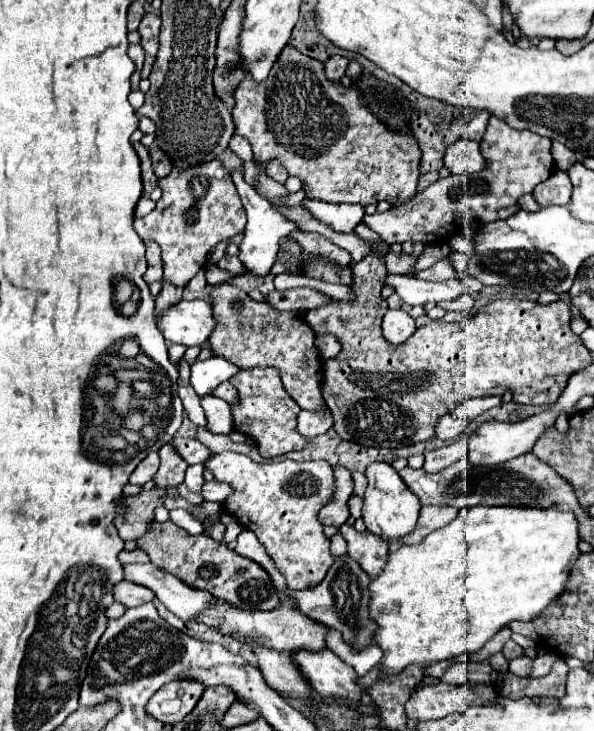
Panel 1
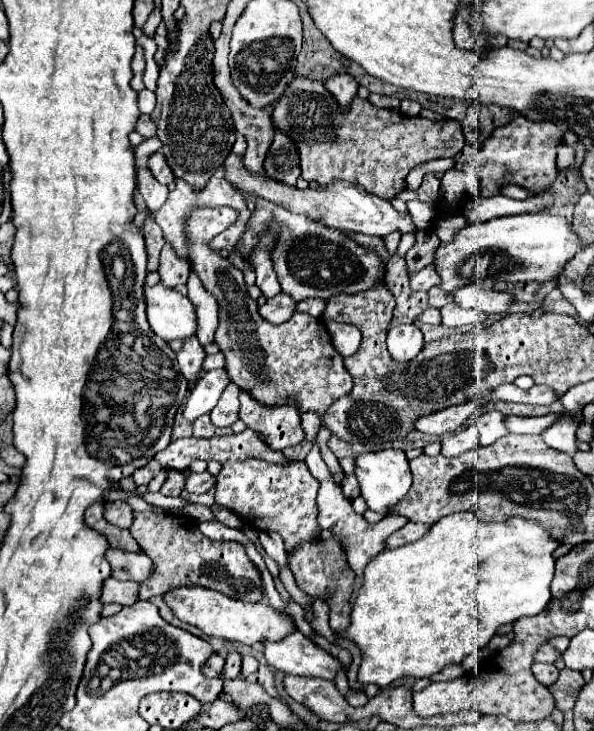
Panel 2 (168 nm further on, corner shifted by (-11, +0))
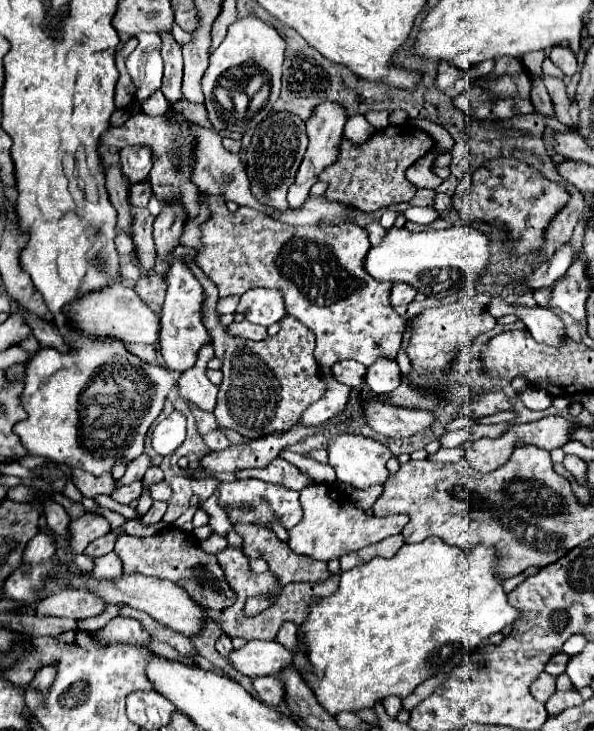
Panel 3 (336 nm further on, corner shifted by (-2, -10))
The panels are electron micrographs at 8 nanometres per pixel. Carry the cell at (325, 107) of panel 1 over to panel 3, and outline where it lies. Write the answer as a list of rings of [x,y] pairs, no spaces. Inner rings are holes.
[[[412,124],[388,126],[372,134],[362,144],[354,144],[352,140],[342,138],[338,146],[338,162],[332,162],[330,168],[322,170],[320,182],[328,184],[326,196],[330,200],[344,202],[362,212],[376,212],[392,204],[410,202],[416,194],[416,186],[406,180],[404,172],[432,148],[434,140]]]

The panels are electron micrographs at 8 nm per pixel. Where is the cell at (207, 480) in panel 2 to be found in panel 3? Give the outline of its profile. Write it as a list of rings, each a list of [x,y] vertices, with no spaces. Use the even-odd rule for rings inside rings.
[[[160,482],[156,486],[148,488],[152,494],[152,500],[170,500],[172,498],[172,488],[166,482]]]

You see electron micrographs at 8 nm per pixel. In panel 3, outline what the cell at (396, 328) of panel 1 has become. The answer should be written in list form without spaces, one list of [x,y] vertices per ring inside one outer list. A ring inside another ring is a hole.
[[[382,358],[368,366],[366,372],[366,384],[374,394],[388,394],[394,388],[398,388],[402,382],[400,366],[396,358]]]

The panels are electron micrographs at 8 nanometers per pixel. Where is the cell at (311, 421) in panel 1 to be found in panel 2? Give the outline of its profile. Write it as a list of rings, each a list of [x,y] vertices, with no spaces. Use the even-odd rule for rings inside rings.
[[[305,412],[301,414],[301,420],[303,420],[303,428],[307,432],[307,440],[313,442],[313,450],[307,454],[305,458],[305,464],[309,468],[309,472],[319,480],[319,494],[317,494],[317,506],[319,506],[319,528],[321,530],[329,530],[341,544],[343,544],[343,550],[345,550],[345,556],[347,556],[347,564],[349,568],[357,574],[357,578],[361,578],[363,574],[363,568],[367,566],[367,560],[371,560],[371,556],[379,554],[379,550],[383,550],[383,540],[389,538],[395,530],[399,530],[401,526],[405,526],[409,520],[405,516],[397,516],[397,514],[391,514],[391,516],[385,516],[381,522],[377,524],[369,524],[361,514],[357,514],[351,506],[351,500],[343,496],[341,492],[341,486],[335,484],[327,464],[323,462],[321,458],[321,452],[319,452],[319,446],[315,444],[315,436],[319,432],[319,416],[317,412]]]

